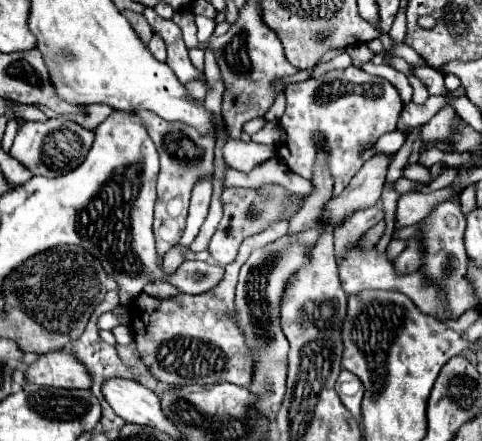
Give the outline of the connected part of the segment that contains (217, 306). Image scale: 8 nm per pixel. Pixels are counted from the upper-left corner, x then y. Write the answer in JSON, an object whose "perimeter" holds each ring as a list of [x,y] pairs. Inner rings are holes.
{"perimeter":[[[289,217],[273,223],[263,233],[247,237],[237,253],[237,259],[225,267],[225,275],[217,289],[199,295],[177,295],[169,299],[157,299],[149,295],[139,295],[133,305],[133,331],[135,343],[143,357],[143,363],[151,369],[153,377],[169,385],[193,385],[193,383],[235,383],[249,387],[253,377],[253,359],[249,357],[245,335],[235,319],[235,285],[241,265],[249,255],[277,241],[287,233]],[[181,303],[181,305],[179,305]]]}

